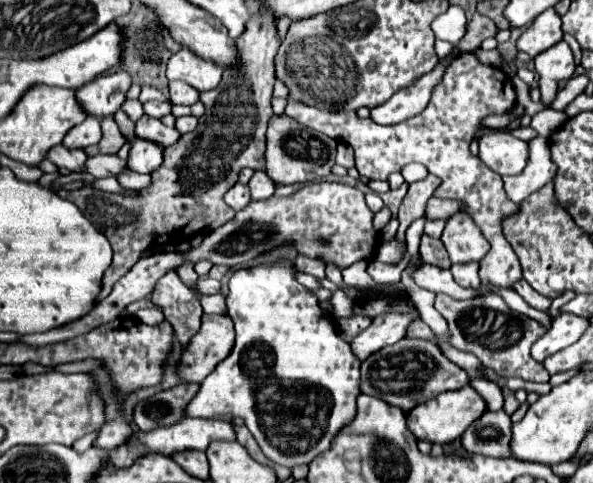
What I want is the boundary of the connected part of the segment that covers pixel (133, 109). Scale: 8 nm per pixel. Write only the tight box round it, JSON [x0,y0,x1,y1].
[122,100,144,122]

